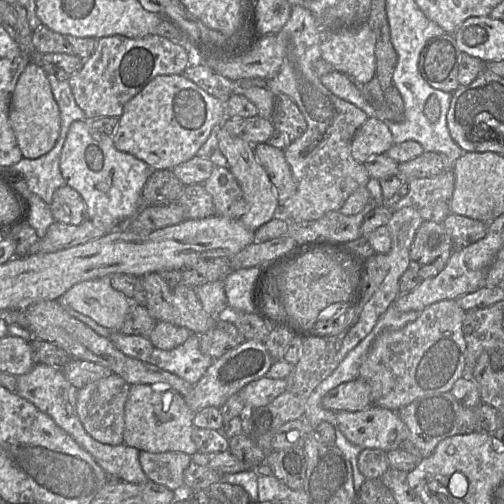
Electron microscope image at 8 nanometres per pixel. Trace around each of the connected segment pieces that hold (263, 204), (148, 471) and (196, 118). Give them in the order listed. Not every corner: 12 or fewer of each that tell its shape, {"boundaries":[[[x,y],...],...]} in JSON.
{"boundaries":[[[219,131],[218,149],[255,232],[279,214],[276,188],[253,145]],[[139,451],[149,481],[177,493],[191,462],[180,452]],[[184,74],[125,103],[115,148],[152,171],[193,158],[227,101]]]}

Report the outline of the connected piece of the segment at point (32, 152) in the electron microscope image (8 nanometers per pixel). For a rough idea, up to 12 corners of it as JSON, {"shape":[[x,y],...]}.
{"shape":[[38,55],[18,78],[9,123],[24,158],[59,137],[59,107]]}

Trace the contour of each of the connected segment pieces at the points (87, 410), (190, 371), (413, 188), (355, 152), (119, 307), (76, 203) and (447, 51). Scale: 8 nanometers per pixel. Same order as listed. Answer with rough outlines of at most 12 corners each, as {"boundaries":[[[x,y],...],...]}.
{"boundaries":[[[109,376],[78,389],[85,431],[107,445],[123,443],[130,385]],[[192,333],[147,363],[195,385],[213,362]],[[453,170],[408,182],[393,207],[442,223],[451,213]],[[368,118],[352,139],[360,163],[386,153],[393,138],[386,123]],[[107,279],[78,283],[59,301],[111,331],[132,305]],[[67,184],[54,192],[55,222],[88,220],[84,200]],[[452,34],[429,40],[419,56],[422,77],[453,93],[461,53]]]}

